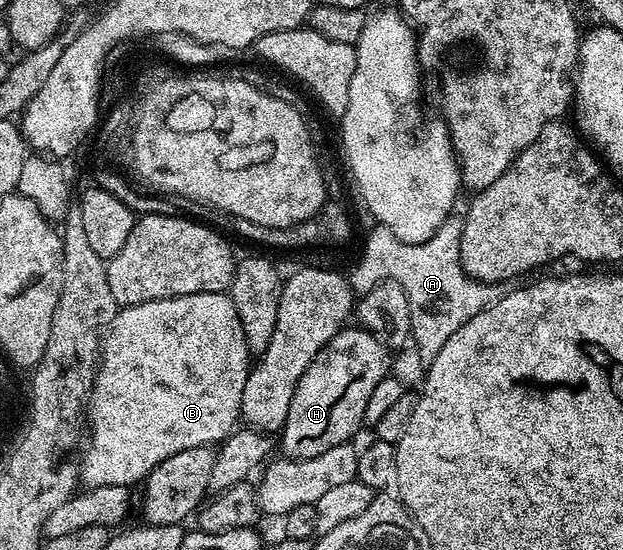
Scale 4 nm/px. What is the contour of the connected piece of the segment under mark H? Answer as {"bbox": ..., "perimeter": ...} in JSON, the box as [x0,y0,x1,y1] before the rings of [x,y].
{"bbox":[282,329,392,457],"perimeter":[[[340,329],[324,344],[296,384],[289,405],[290,417],[283,426],[287,433],[291,430],[291,434],[282,435],[282,453],[286,457],[321,456],[321,452],[329,452],[329,448],[351,442],[359,426],[364,425],[365,404],[369,404],[369,395],[383,378],[388,377],[392,355],[387,347],[382,346],[368,330],[349,329]]]}

